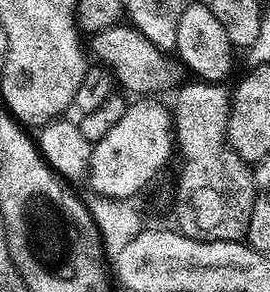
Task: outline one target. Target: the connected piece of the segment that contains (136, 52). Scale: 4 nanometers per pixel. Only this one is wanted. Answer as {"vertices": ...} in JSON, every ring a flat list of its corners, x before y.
{"vertices":[[119,24,104,32,93,35,94,54,99,63,105,66,114,76,115,83,127,90,130,96,162,96,165,90,173,91,179,85,179,67,169,62,167,51,162,50,148,40,130,24]]}

